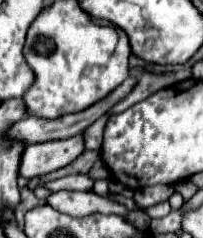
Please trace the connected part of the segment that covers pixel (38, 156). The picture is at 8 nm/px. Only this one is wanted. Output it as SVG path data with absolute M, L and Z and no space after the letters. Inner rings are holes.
M83 134L67 138L67 140L29 144L23 152L19 174L27 180L49 174L53 170L59 170L59 168L71 164L83 150L85 150Z

